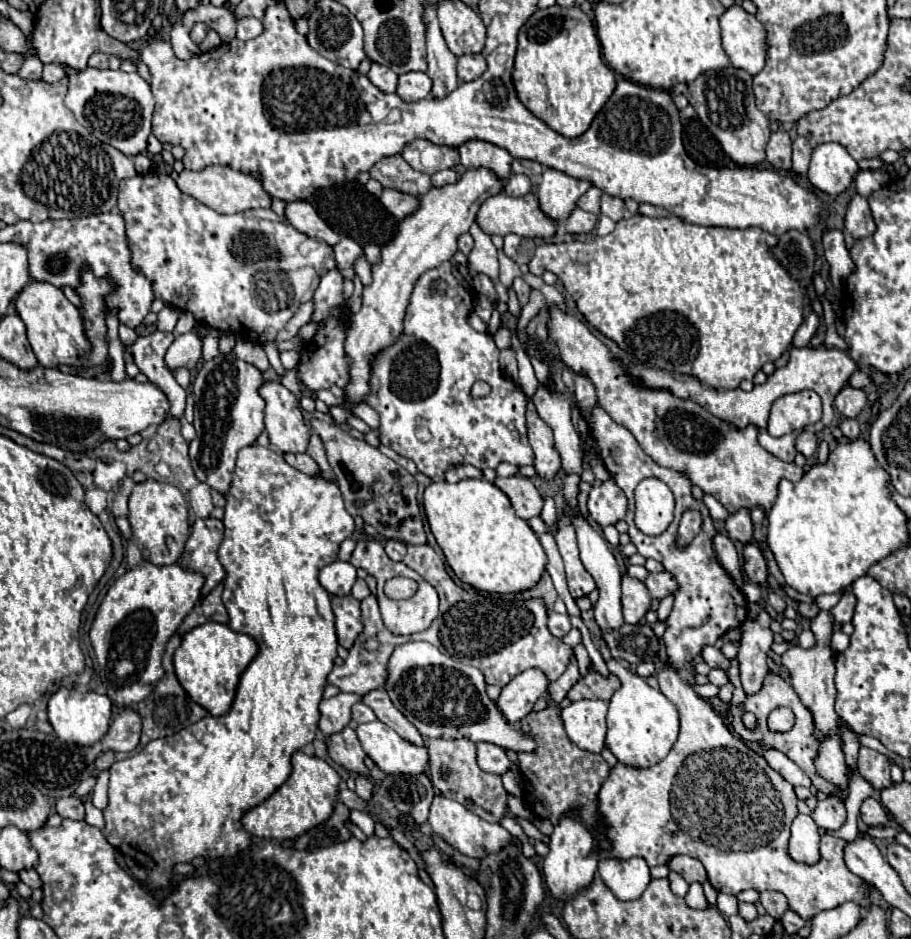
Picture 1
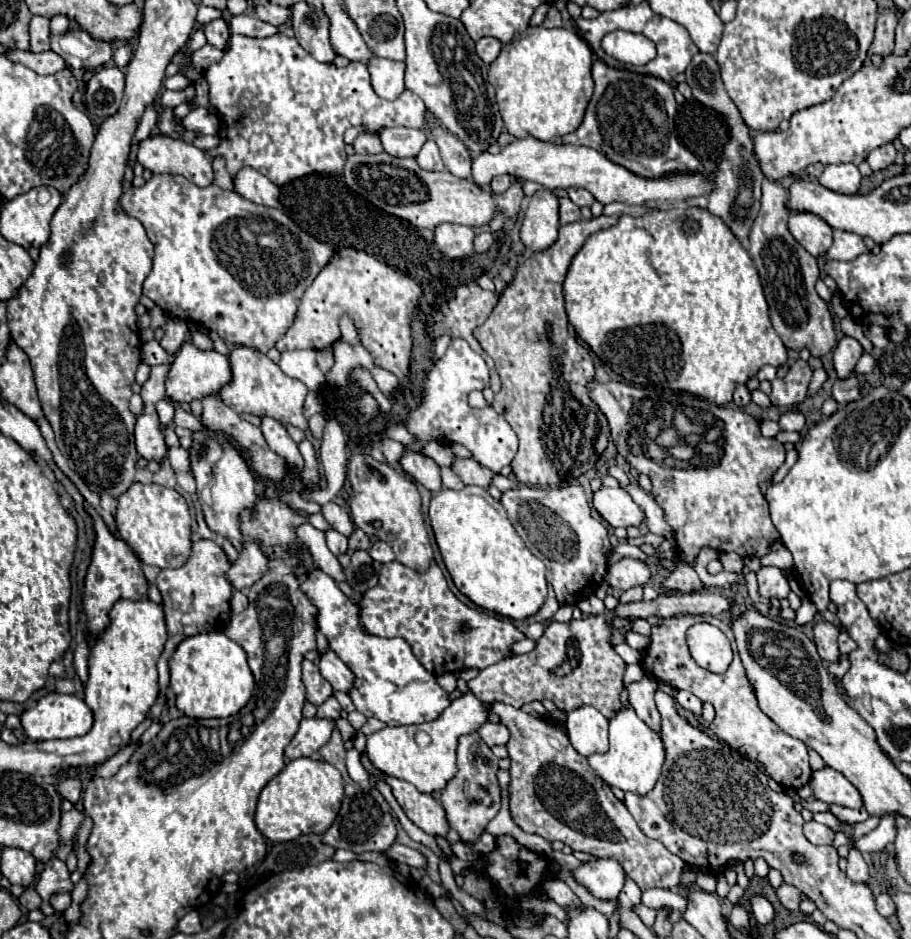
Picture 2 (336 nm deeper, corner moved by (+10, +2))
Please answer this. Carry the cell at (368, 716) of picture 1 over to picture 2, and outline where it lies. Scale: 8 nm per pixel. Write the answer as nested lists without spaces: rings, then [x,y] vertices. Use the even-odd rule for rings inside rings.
[[[330,696],[322,706],[318,706],[316,716],[318,718],[328,718],[328,720],[338,720],[340,712],[342,712],[342,706],[338,704],[338,700],[334,696]]]

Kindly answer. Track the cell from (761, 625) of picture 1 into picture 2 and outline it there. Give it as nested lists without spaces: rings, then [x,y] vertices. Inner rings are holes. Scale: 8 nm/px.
[[[764,566],[758,570],[758,586],[760,586],[760,594],[764,598],[782,600],[790,592],[790,586],[788,586],[784,572],[776,566]]]

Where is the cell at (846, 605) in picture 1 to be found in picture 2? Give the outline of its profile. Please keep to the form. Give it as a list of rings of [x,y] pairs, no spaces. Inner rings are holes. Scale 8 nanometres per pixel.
[[[818,620],[814,626],[814,642],[818,646],[818,654],[824,662],[838,662],[840,660],[840,650],[836,644],[838,638],[838,628],[830,622]]]

